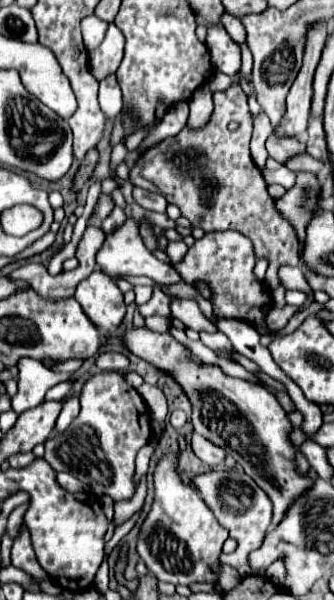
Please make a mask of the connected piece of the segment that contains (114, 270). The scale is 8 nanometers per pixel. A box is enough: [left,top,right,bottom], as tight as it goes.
[97,219,181,285]

